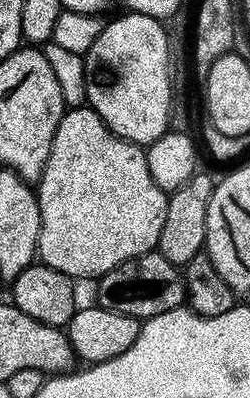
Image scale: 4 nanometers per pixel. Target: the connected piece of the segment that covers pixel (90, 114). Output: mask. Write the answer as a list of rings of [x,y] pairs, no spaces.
[[[82,107],[82,109],[66,108],[63,119],[55,131],[55,139],[51,143],[51,155],[47,159],[47,167],[43,171],[35,192],[37,194],[37,202],[41,208],[40,260],[44,264],[50,265],[55,271],[65,273],[68,277],[74,279],[80,279],[80,277],[90,277],[90,279],[102,277],[104,273],[119,267],[119,263],[123,263],[127,259],[138,257],[144,253],[154,252],[157,248],[159,231],[163,231],[163,219],[167,215],[167,203],[169,202],[166,190],[158,187],[155,179],[151,179],[151,171],[147,171],[145,149],[140,145],[133,144],[131,141],[124,141],[122,137],[116,137],[103,123],[101,116],[88,107]]]

